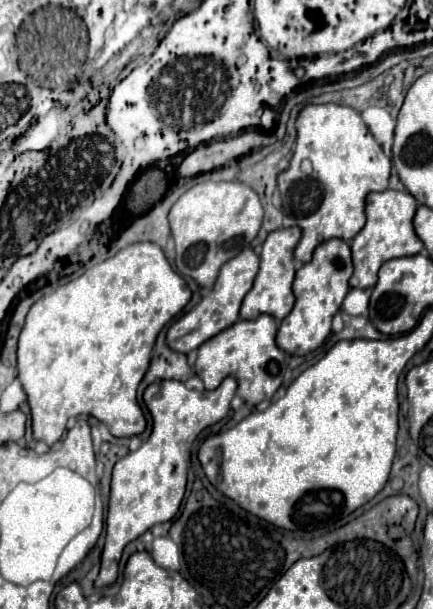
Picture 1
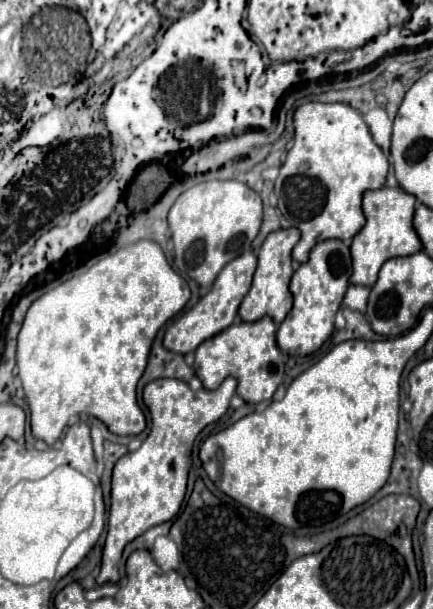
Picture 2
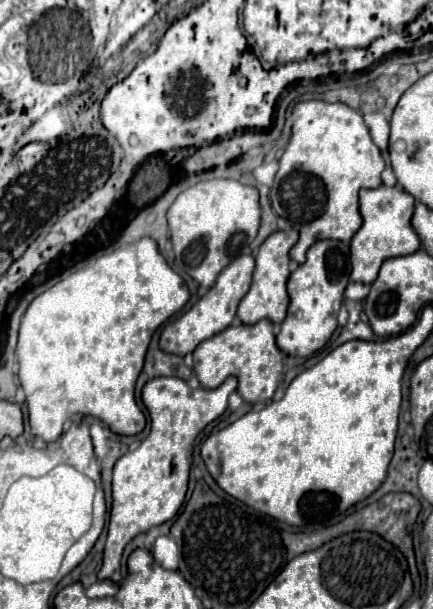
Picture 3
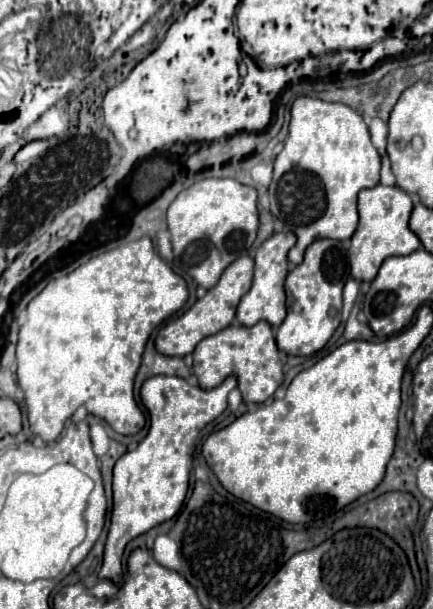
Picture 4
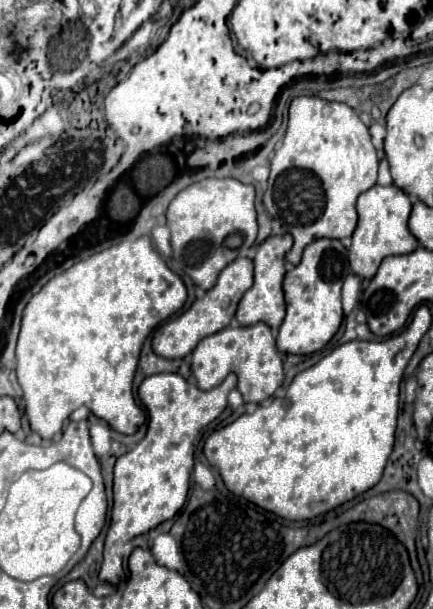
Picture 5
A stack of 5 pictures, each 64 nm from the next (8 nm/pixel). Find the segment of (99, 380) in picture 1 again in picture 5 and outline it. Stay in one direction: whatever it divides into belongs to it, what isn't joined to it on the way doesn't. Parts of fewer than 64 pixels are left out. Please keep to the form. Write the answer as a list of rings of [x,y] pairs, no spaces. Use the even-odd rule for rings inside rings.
[[[150,236],[114,244],[48,280],[24,308],[16,346],[16,376],[24,394],[24,412],[32,432],[40,434],[44,440],[52,440],[62,430],[64,420],[76,408],[86,406],[94,416],[106,420],[116,432],[134,434],[146,420],[132,394],[132,378],[138,366],[140,348],[146,336],[168,316],[178,312],[184,302],[184,282],[154,250]]]

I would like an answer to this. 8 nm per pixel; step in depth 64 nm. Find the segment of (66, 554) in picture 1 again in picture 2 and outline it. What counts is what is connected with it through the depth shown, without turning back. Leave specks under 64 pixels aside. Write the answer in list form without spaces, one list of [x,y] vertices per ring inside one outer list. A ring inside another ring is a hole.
[[[96,516],[94,522],[92,522],[92,526],[90,526],[86,532],[82,532],[80,536],[76,536],[76,540],[74,540],[74,542],[68,546],[68,550],[62,554],[56,576],[64,576],[64,574],[70,572],[72,568],[76,568],[76,566],[84,560],[84,556],[90,552],[90,548],[96,544],[96,540],[100,538],[102,530],[104,530],[104,516],[102,516],[102,518]]]

